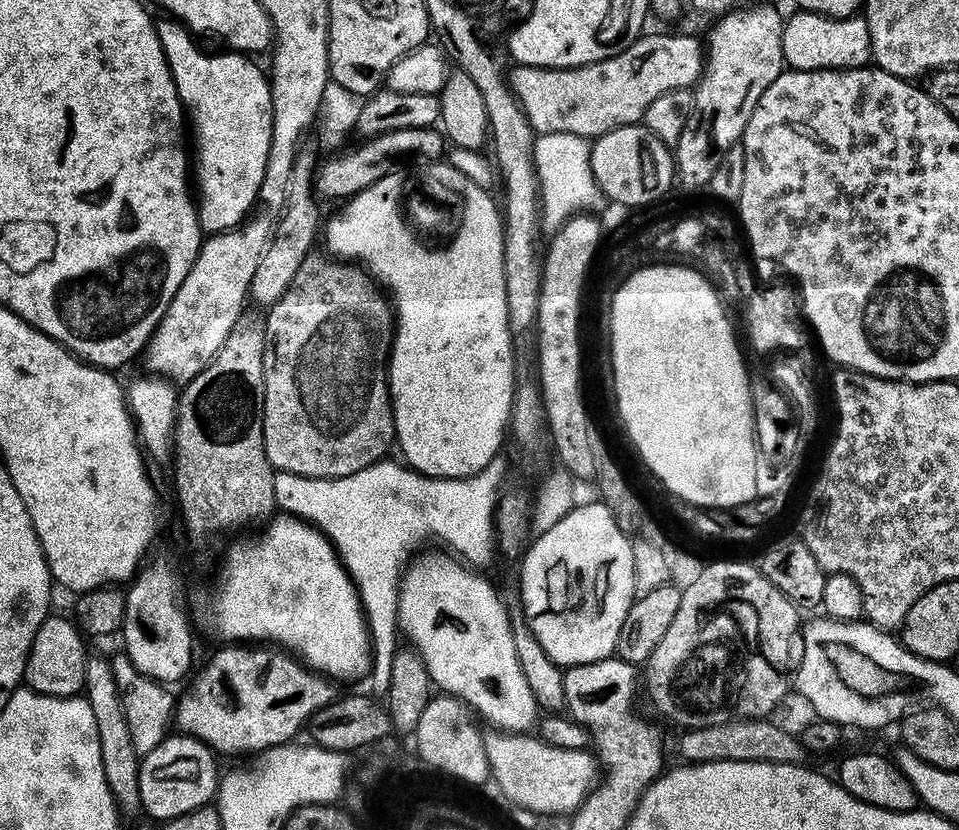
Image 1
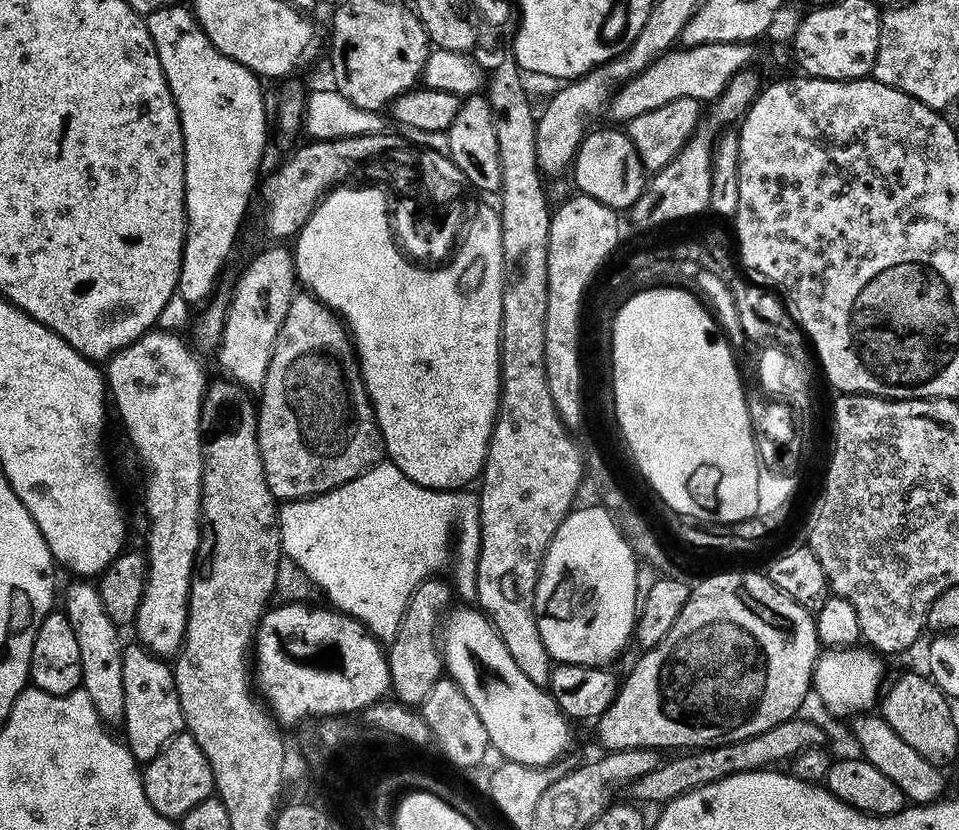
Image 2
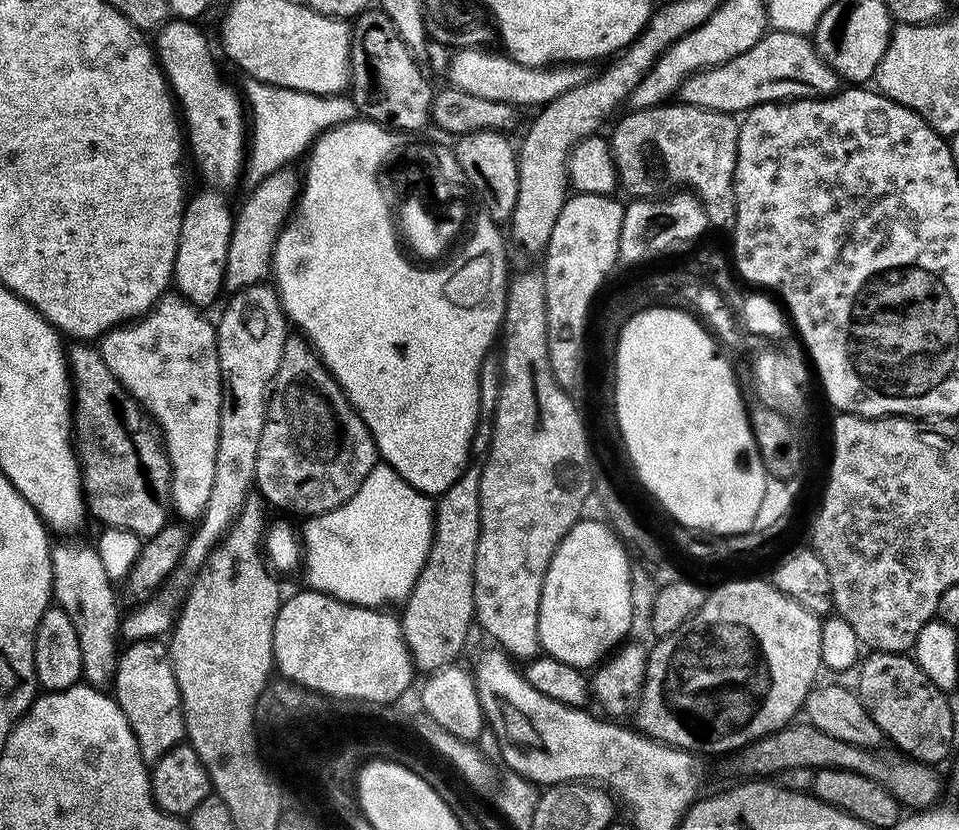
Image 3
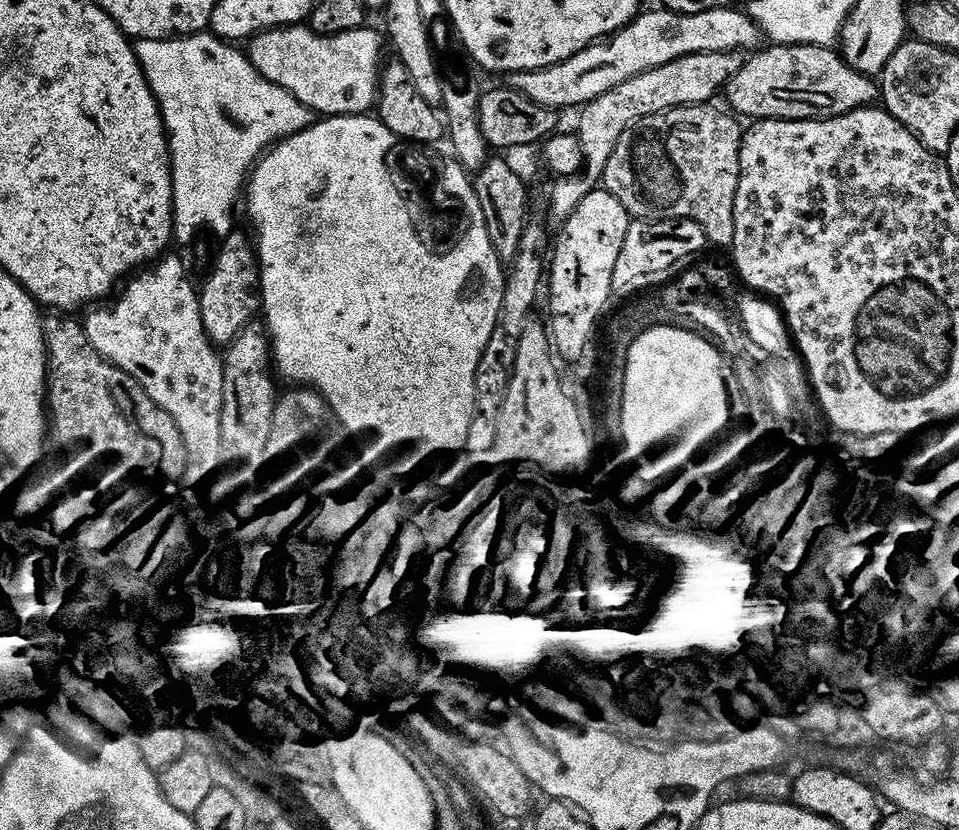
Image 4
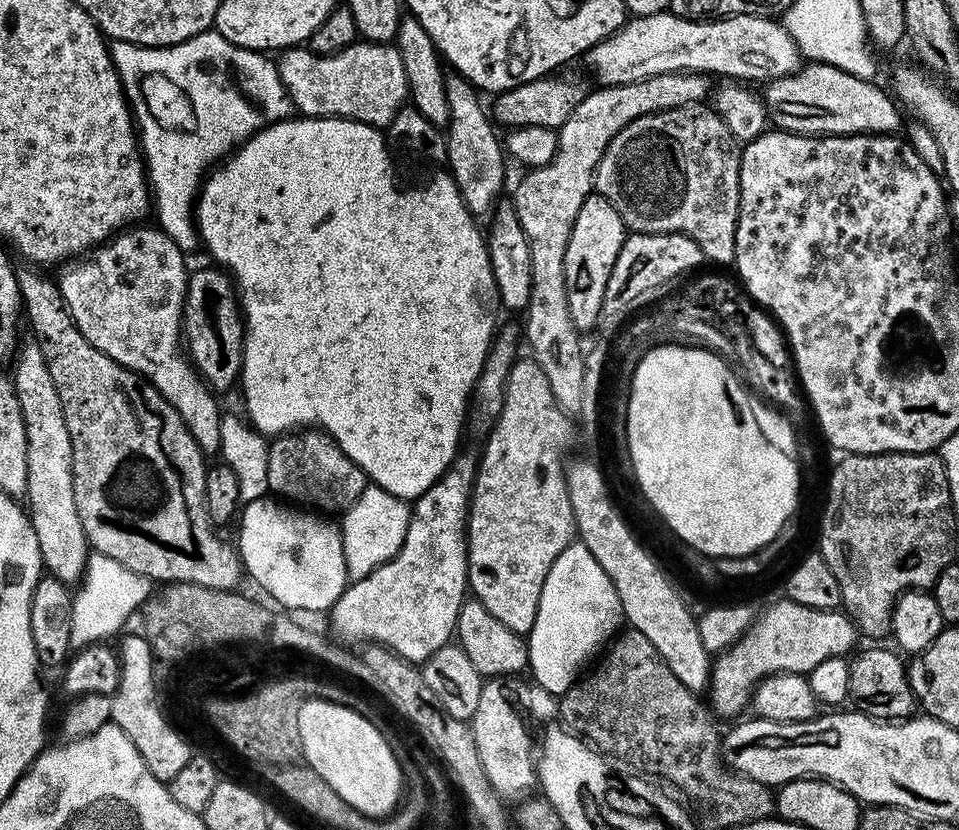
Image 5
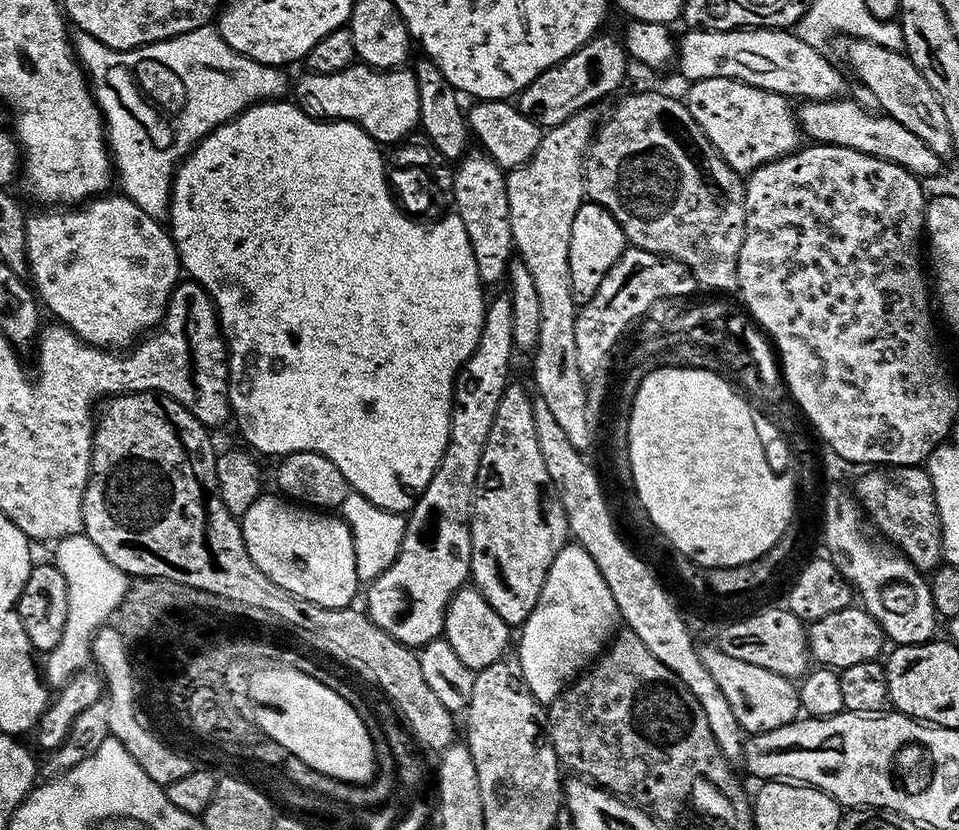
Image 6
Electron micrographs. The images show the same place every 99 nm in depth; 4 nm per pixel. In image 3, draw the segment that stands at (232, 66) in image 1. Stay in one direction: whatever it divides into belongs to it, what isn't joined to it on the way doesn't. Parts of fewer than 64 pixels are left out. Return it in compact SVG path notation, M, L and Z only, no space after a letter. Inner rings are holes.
M169 20L155 33L154 51L160 69L164 71L164 79L168 81L175 103L182 113L186 125L186 144L190 156L192 152L196 159L196 168L200 171L201 178L212 188L232 188L236 183L241 183L246 163L246 104L238 96L236 100L230 89L224 88L220 72L216 69L216 60L212 57L212 48L196 26L190 20ZM200 192L184 205L172 279L175 291L190 301L195 308L208 310L219 298L220 292L222 293L226 250L230 246L233 219L233 209L228 209L228 200L220 192Z

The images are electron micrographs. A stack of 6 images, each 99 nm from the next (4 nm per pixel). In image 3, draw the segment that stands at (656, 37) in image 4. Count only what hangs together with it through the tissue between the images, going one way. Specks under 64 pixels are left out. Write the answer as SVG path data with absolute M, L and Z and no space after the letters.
M478 47L453 51L452 61L448 64L447 83L466 94L474 94L478 98L490 98L490 102L515 104L521 110L527 110L531 104L536 104L535 106L549 104L554 98L566 94L566 90L574 90L574 86L582 86L582 82L590 78L590 72L584 69L587 67L580 62L531 68L518 63L507 54L488 51L492 50Z

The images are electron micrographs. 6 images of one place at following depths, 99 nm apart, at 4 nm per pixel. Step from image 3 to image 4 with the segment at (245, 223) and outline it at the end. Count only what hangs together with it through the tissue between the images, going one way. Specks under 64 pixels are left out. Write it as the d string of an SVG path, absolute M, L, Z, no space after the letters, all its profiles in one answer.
M233 230L219 241L220 249L216 252L216 257L212 260L212 269L208 272L208 277L204 280L204 285L199 285L200 313L202 314L202 326L206 334L217 346L226 346L234 339L245 324L253 319L252 311L261 307L260 303L260 262L256 259L256 249L253 241L244 232Z

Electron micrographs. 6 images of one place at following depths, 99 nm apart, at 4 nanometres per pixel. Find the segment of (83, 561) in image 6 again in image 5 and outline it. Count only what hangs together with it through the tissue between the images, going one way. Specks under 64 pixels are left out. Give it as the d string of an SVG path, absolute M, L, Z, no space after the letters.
M99 554L89 555L84 575L72 597L70 642L73 649L79 650L89 644L107 641L107 636L114 635L135 612L137 615L143 609L144 601L153 591L153 581L147 576L122 566L122 562L114 562L114 558Z

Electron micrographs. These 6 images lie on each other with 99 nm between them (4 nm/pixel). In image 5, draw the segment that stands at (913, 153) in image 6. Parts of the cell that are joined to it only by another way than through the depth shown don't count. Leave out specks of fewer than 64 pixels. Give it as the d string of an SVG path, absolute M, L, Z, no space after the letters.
M808 62L788 76L767 81L763 88L762 99L771 123L785 132L801 136L862 136L901 131L897 101L876 82L846 74L838 66Z

